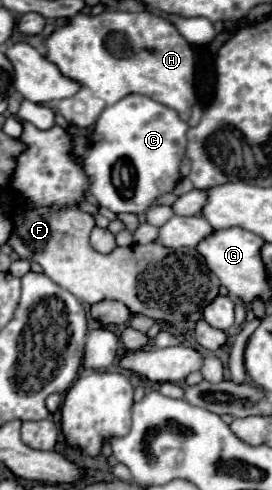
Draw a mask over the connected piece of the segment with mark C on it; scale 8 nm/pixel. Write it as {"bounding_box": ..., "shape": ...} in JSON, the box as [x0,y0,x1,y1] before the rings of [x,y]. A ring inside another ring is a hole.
{"bounding_box":[84,95,188,213],"shape":[[[128,95],[112,107],[106,107],[98,117],[96,129],[90,133],[88,153],[84,159],[84,171],[90,181],[90,193],[102,207],[114,213],[146,213],[154,199],[162,193],[172,191],[180,179],[178,167],[186,151],[186,131],[188,123],[182,121],[176,111],[164,107],[162,103],[156,103],[146,95]]]}

